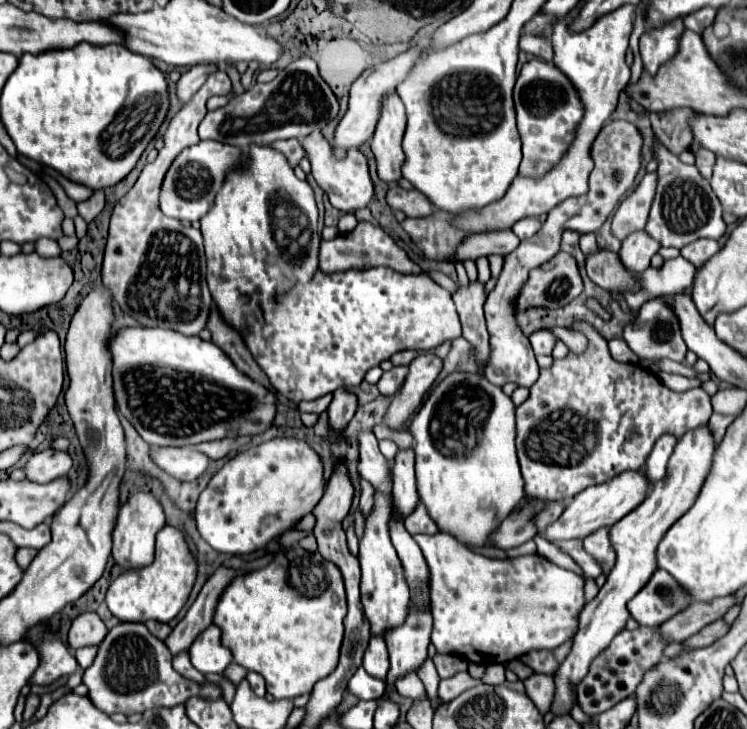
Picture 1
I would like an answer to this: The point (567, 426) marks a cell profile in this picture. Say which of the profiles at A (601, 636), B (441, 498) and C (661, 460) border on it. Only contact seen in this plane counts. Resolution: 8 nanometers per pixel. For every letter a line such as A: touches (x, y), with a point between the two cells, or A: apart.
A: touches (692, 428)
B: touches (516, 453)
C: touches (654, 444)

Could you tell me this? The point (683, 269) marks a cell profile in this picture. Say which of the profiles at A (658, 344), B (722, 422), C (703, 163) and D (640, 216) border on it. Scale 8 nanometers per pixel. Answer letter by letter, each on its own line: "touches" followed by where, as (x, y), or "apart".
A: touches (644, 302)
B: apart
C: apart
D: apart

